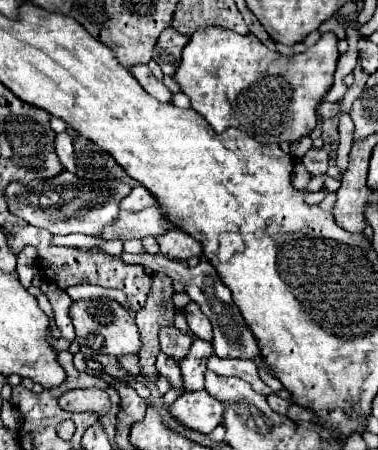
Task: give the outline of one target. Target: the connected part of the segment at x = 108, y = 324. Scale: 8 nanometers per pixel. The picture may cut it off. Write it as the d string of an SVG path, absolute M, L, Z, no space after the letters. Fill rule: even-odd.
M77 300L69 308L71 322L75 326L77 342L81 346L81 352L85 356L97 356L97 354L113 354L113 356L123 356L123 354L137 354L141 348L139 332L135 326L133 316L115 300Z

